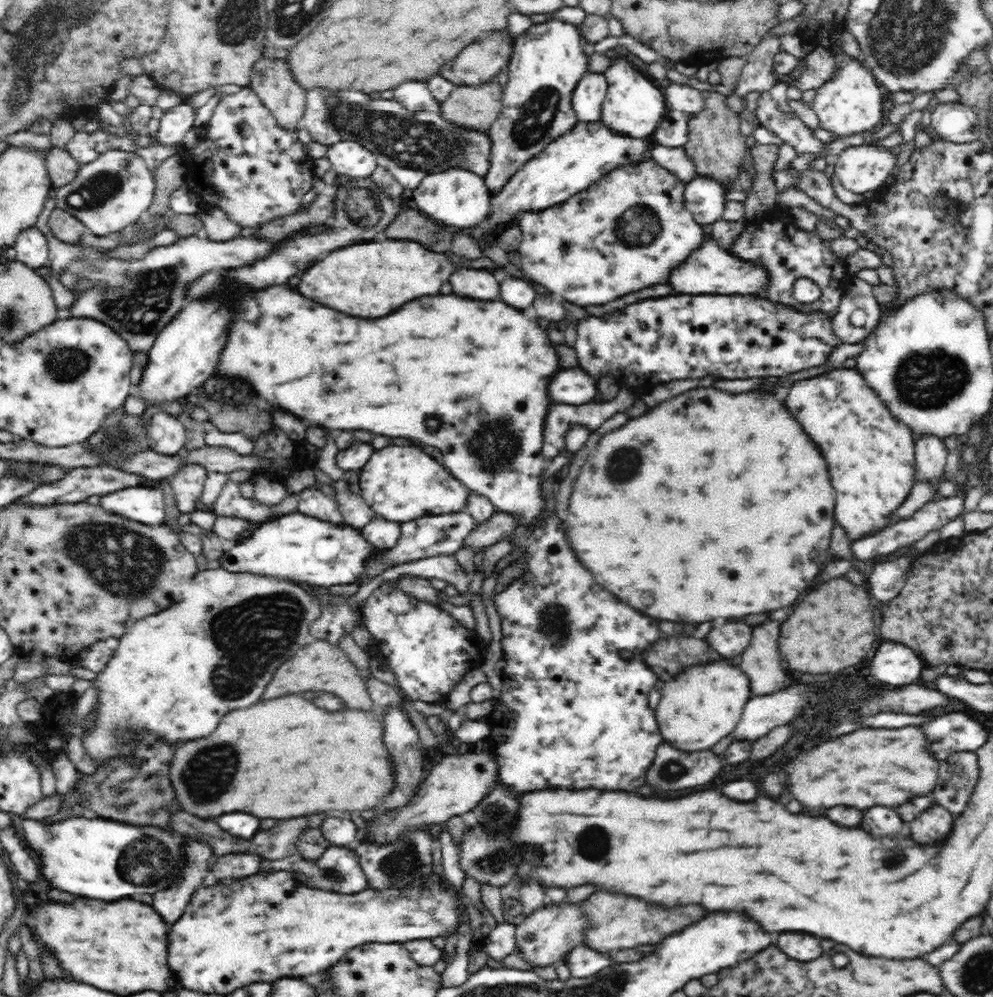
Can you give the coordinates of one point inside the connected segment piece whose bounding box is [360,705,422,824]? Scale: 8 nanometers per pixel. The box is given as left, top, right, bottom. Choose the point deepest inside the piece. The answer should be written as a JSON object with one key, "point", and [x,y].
{"point":[401,740]}

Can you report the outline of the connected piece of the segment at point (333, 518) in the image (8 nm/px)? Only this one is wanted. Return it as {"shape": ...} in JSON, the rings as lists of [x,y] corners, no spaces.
{"shape":[[[313,486],[306,488],[304,492],[300,492],[298,495],[297,512],[319,518],[340,528],[348,525],[344,515],[338,510],[335,491],[332,491],[330,496],[326,496]]]}

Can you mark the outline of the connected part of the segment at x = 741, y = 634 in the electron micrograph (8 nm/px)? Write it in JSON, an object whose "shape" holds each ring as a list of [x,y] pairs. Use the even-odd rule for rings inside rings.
{"shape":[[[728,622],[708,634],[708,642],[726,658],[738,656],[746,650],[752,638],[752,626],[742,622]]]}

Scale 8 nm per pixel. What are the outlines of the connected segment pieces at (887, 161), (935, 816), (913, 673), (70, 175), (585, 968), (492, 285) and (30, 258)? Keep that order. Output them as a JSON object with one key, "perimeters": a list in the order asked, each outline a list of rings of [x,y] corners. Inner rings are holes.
{"perimeters":[[[[848,146],[832,158],[832,169],[850,192],[866,195],[891,180],[897,156],[891,150],[872,146]]],[[[934,806],[910,824],[910,836],[914,842],[922,846],[942,844],[952,832],[952,826],[955,825],[954,818],[955,815],[946,808]]],[[[884,642],[878,646],[870,672],[888,684],[896,686],[910,685],[919,683],[922,668],[926,663],[920,658],[920,655],[910,647],[894,643]]],[[[51,147],[44,151],[46,172],[54,189],[62,188],[76,176],[80,164],[62,148]]],[[[583,945],[573,948],[567,956],[564,956],[563,961],[568,965],[571,976],[574,978],[588,978],[608,966],[619,963],[608,953],[596,952]]],[[[458,268],[450,278],[452,292],[458,296],[474,298],[474,300],[500,300],[498,294],[501,278],[487,270],[470,270]]],[[[35,226],[20,231],[13,247],[16,249],[15,260],[32,269],[47,266],[49,262],[48,240]]]]}

